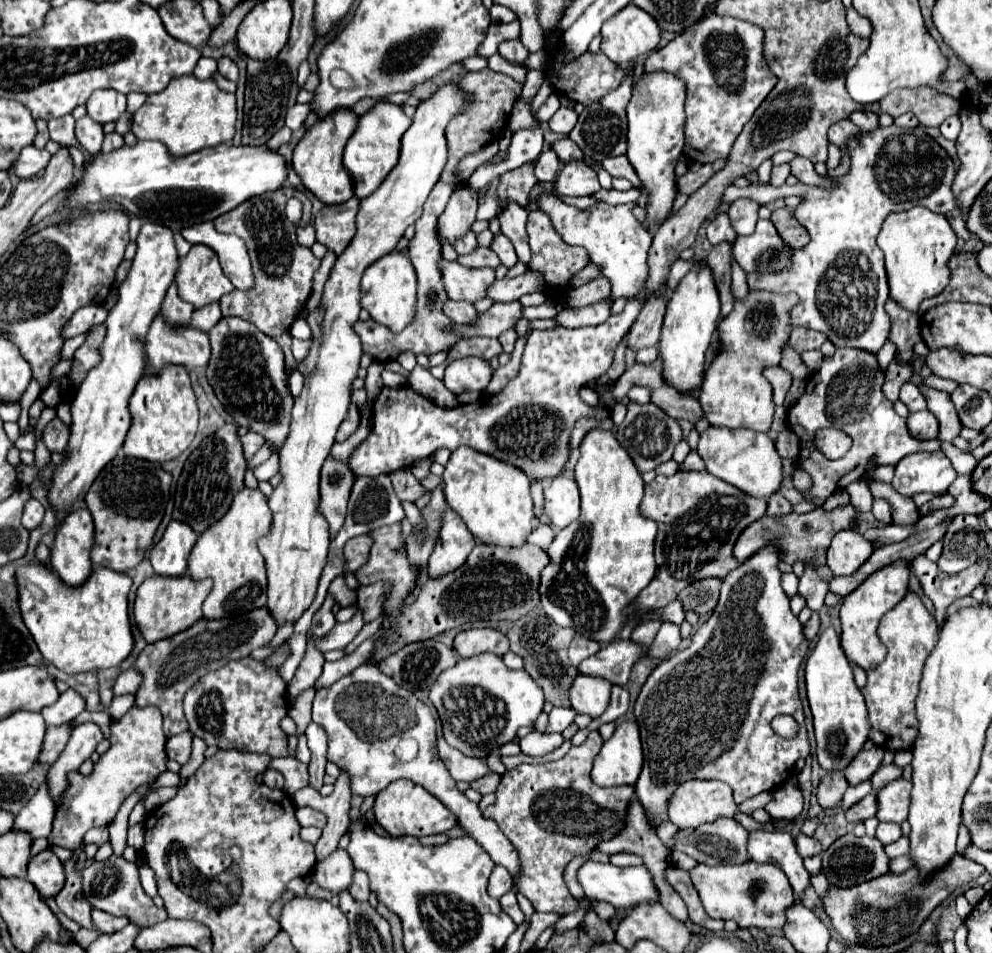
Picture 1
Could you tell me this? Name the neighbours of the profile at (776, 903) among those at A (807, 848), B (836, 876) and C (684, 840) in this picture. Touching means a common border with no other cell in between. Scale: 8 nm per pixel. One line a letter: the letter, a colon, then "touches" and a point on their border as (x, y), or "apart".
A: apart
B: apart
C: touches (723, 863)

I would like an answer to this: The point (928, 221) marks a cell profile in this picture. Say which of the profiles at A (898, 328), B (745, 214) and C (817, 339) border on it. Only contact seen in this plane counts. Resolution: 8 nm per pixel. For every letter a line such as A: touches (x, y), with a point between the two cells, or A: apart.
A: touches (903, 308)
B: apart
C: apart

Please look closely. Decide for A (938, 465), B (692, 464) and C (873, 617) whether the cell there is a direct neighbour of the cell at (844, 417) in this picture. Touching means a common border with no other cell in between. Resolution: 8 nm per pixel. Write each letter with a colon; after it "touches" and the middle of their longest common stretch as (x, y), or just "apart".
A: touches (914, 453)
B: apart
C: apart

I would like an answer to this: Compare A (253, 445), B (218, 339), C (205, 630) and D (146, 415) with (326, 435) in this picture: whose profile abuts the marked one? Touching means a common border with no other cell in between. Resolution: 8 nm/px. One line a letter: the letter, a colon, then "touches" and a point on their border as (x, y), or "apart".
A: apart
B: touches (288, 426)
C: touches (271, 617)
D: apart

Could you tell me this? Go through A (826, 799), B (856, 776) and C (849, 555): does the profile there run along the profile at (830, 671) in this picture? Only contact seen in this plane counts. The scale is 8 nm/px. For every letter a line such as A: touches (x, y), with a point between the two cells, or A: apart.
A: touches (835, 771)
B: touches (852, 759)
C: apart

